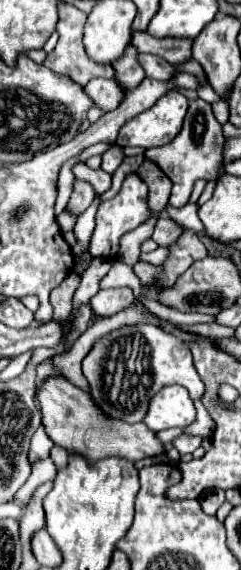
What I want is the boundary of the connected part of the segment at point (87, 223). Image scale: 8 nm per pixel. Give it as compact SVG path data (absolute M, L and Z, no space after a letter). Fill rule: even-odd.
M94 202L74 224L74 236L76 236L76 244L72 246L74 258L76 258L76 266L82 262L82 254L86 252L88 244L90 244L90 236L94 232L94 214L96 214L98 202Z

